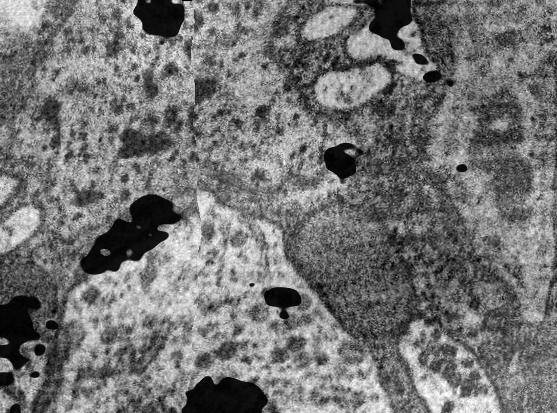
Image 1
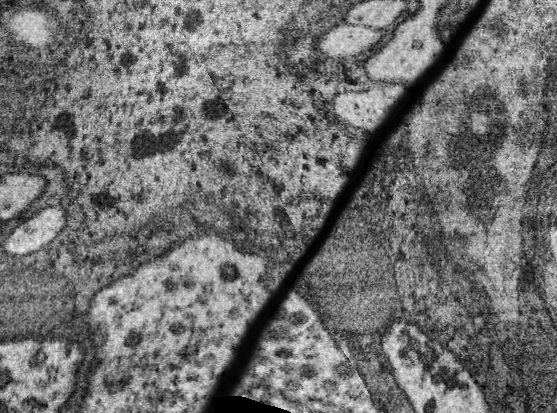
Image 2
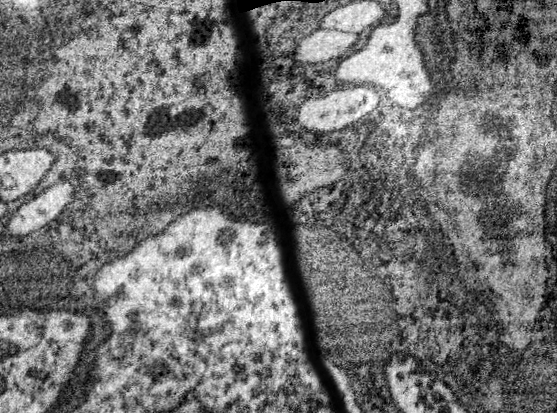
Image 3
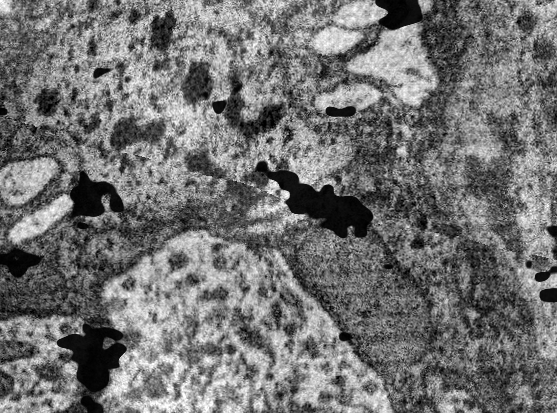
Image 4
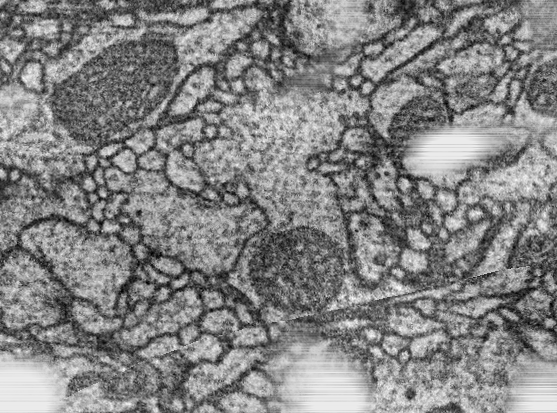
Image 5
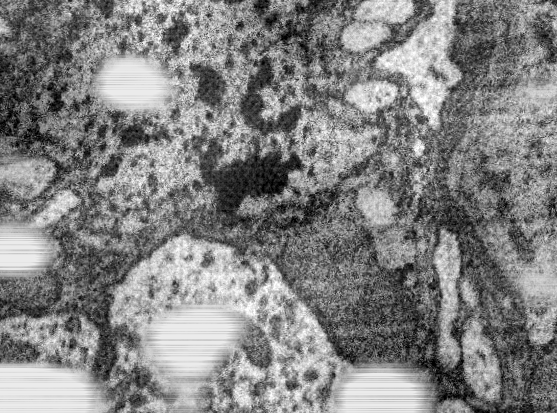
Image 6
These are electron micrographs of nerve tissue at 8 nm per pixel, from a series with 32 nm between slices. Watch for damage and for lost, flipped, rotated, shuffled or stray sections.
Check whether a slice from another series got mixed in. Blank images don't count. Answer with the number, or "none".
5

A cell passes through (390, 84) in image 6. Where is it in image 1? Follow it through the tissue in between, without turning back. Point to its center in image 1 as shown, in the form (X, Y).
(342, 89)

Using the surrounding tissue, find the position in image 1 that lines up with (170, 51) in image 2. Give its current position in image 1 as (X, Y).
(159, 50)

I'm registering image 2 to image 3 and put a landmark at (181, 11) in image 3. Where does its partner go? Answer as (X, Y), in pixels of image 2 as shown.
(166, 44)

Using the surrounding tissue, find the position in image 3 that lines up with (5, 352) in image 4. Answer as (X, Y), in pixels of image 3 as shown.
(1, 352)

